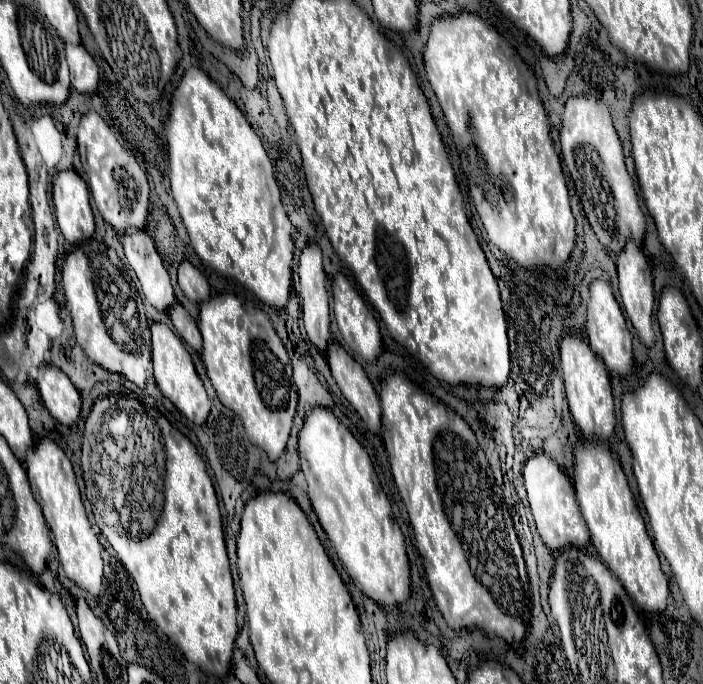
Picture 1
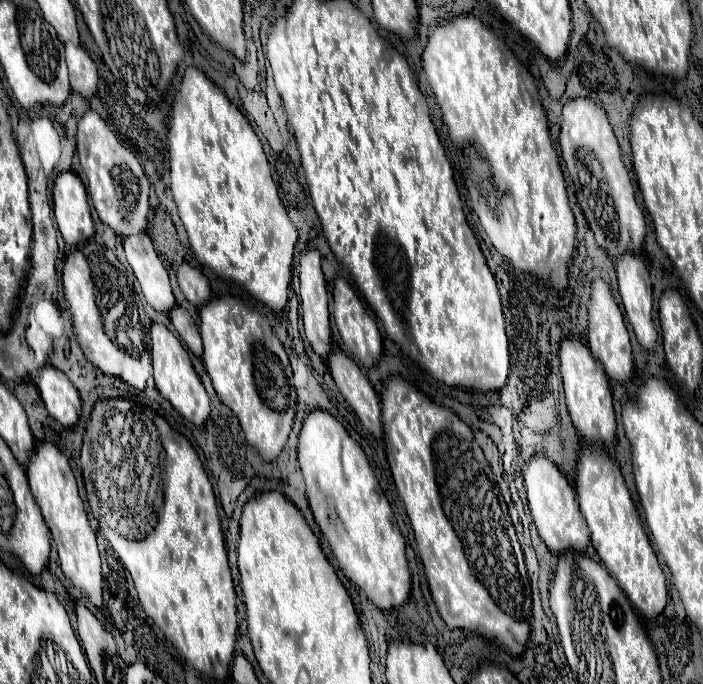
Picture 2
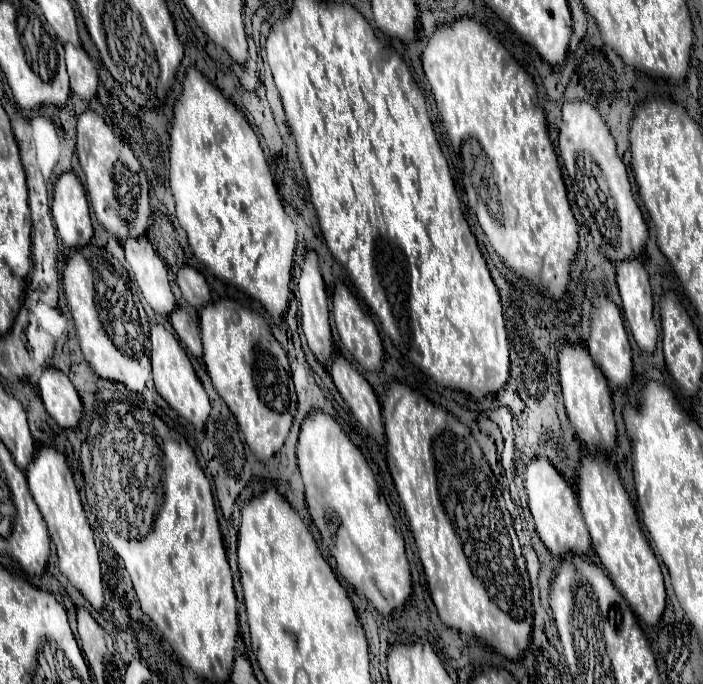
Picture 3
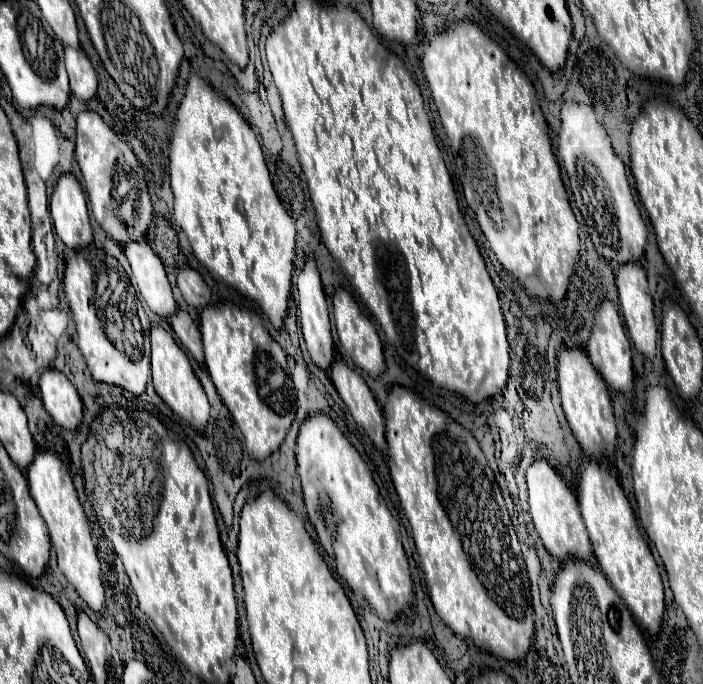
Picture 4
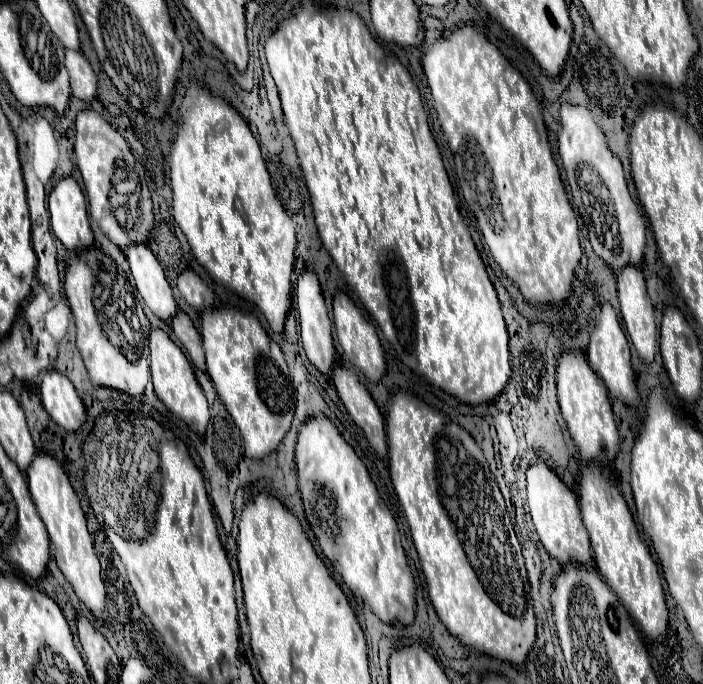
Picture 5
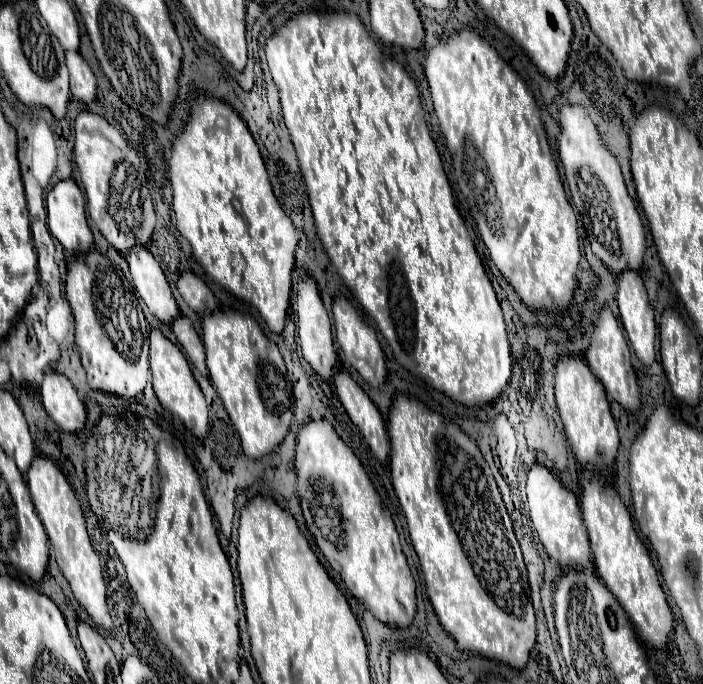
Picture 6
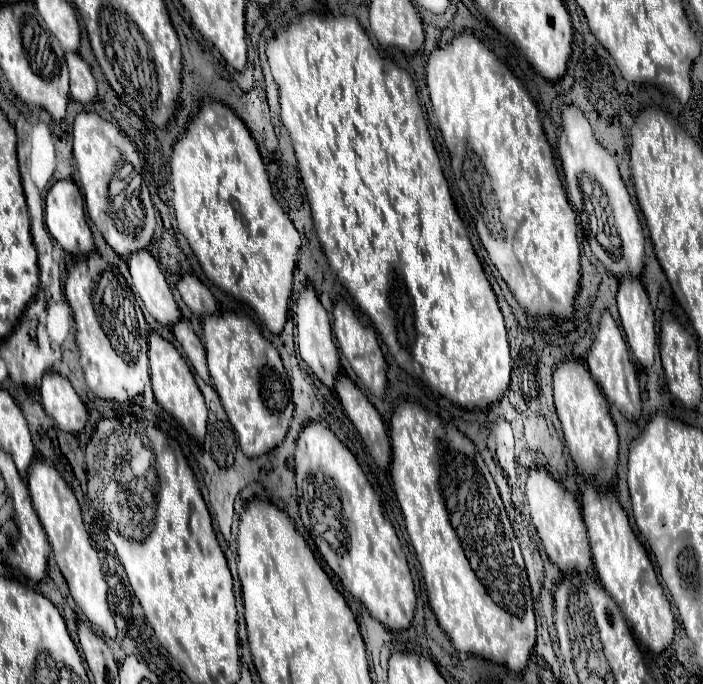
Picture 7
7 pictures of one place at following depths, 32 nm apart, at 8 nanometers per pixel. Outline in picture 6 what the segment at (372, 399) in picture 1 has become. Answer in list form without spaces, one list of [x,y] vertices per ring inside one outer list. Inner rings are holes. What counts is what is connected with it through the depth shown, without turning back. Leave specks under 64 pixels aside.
[[[346,370],[336,372],[334,386],[350,420],[358,426],[364,440],[368,442],[372,456],[378,462],[386,464],[390,454],[390,442],[388,442],[386,426],[378,408],[372,404],[368,394],[358,386],[358,382]]]

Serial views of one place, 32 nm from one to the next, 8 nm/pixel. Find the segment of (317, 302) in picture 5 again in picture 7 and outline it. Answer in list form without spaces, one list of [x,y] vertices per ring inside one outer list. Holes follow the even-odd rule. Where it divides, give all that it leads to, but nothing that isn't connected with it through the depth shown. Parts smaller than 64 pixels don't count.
[[[304,286],[304,290],[300,292],[300,298],[296,302],[296,330],[298,330],[298,352],[300,358],[310,366],[310,370],[314,372],[314,376],[326,386],[326,388],[334,388],[336,378],[340,374],[340,362],[338,362],[338,350],[332,342],[332,330],[330,330],[330,320],[328,314],[324,310],[324,306],[320,304],[316,292],[312,286]]]

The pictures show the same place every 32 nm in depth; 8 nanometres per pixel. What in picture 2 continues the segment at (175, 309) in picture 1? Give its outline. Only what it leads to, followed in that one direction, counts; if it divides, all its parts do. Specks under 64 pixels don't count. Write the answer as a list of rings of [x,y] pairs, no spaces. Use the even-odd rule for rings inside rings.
[[[174,306],[170,310],[170,322],[172,326],[176,328],[178,336],[184,340],[184,344],[196,354],[196,356],[202,356],[202,340],[200,340],[200,332],[198,332],[198,326],[194,324],[192,316],[180,308],[180,306]]]

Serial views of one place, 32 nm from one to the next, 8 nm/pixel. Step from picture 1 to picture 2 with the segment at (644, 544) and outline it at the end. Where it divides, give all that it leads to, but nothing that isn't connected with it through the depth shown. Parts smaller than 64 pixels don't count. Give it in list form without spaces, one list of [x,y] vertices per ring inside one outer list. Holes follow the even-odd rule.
[[[600,448],[580,450],[578,472],[576,472],[576,494],[578,494],[580,510],[590,528],[592,546],[602,558],[602,564],[606,566],[610,576],[614,576],[614,580],[618,582],[622,592],[628,596],[632,606],[648,622],[656,620],[656,616],[662,614],[668,600],[666,578],[650,546],[650,540],[642,528],[638,510],[630,498],[630,492],[624,484],[620,468],[610,460],[610,456],[604,450]]]

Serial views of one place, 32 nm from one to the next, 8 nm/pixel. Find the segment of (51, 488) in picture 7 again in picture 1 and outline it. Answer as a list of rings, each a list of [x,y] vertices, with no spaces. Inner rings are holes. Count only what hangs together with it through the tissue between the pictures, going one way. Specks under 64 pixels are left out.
[[[40,440],[34,448],[30,448],[26,458],[26,474],[32,486],[32,494],[36,502],[42,508],[42,514],[46,518],[48,528],[54,534],[54,544],[60,554],[60,564],[64,568],[64,574],[82,590],[92,594],[96,600],[100,600],[102,592],[102,556],[100,556],[100,542],[94,534],[82,498],[76,484],[76,476],[72,470],[70,460],[62,452],[60,446],[56,446],[52,440]]]

